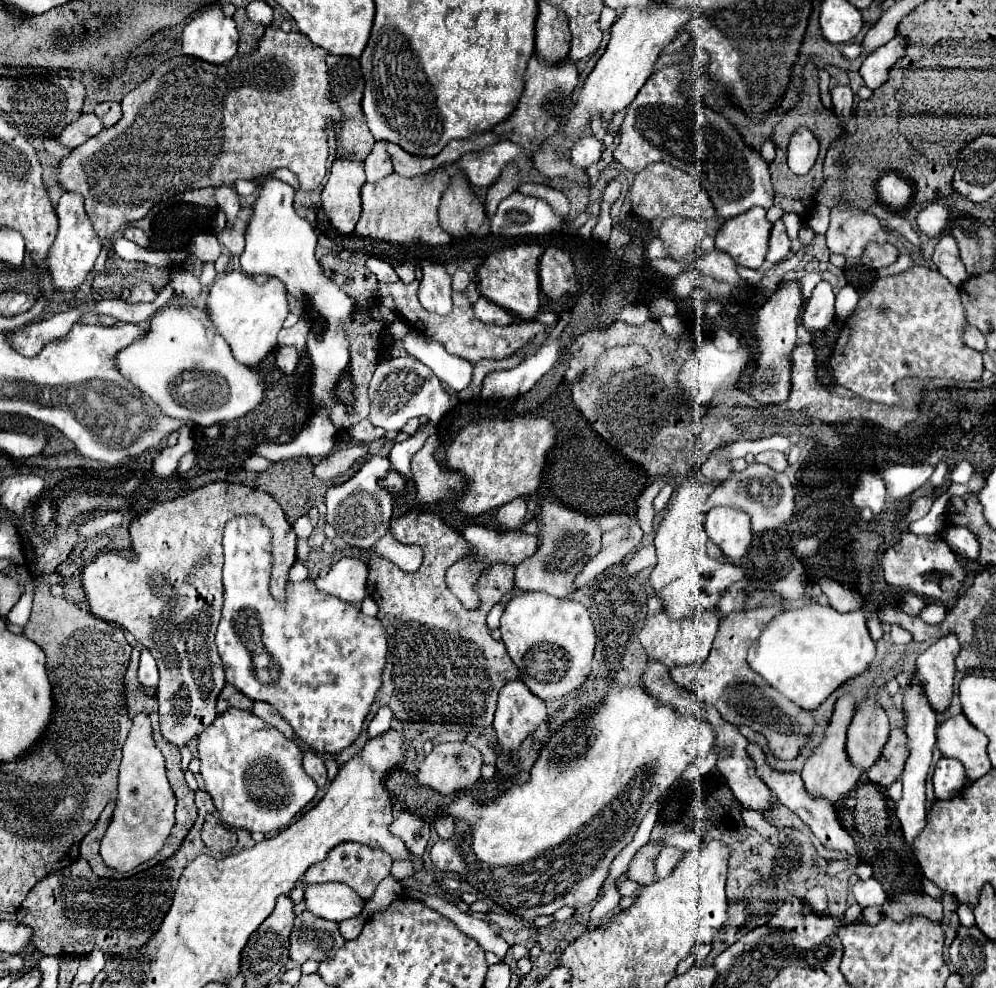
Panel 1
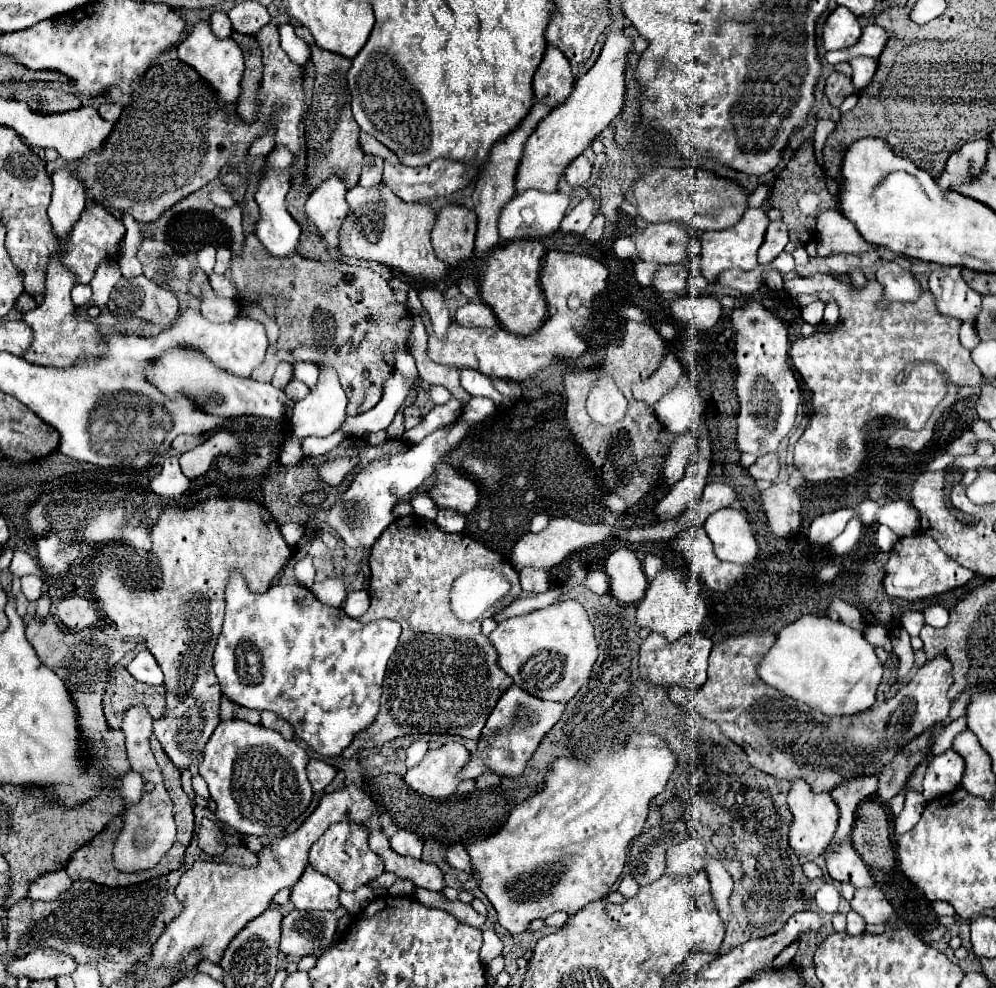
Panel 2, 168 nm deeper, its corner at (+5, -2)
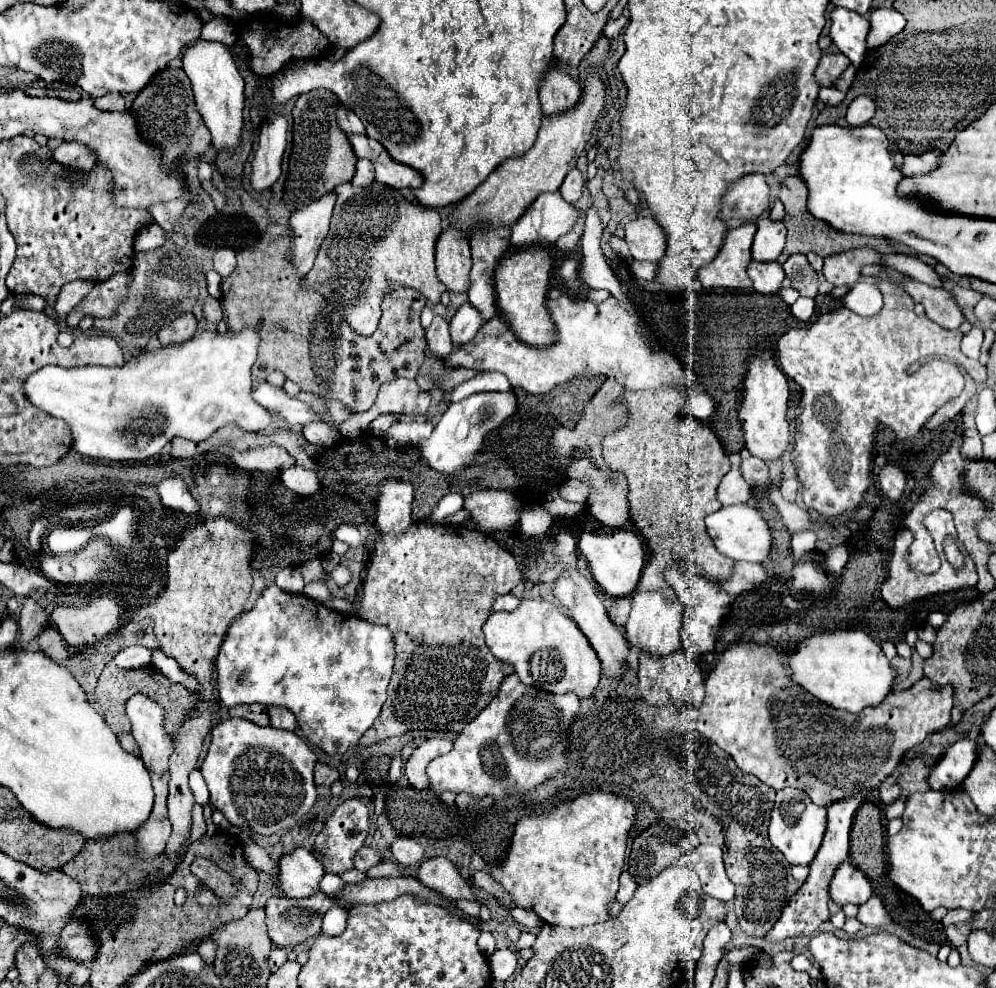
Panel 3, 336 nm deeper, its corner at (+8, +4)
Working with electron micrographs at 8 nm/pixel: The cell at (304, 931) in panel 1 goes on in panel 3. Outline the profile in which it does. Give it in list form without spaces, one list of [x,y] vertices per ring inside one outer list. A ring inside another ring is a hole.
[[[325,893],[311,899],[271,897],[267,901],[267,929],[269,937],[279,947],[295,947],[321,933],[321,921],[329,907],[337,905]]]

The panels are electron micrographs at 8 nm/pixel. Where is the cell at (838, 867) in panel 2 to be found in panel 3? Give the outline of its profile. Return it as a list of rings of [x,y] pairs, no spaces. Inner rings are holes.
[[[851,861],[841,863],[841,867],[835,871],[829,893],[833,903],[837,903],[839,907],[847,903],[853,903],[853,905],[867,903],[867,899],[873,895],[869,879],[863,875],[863,871],[853,867]]]

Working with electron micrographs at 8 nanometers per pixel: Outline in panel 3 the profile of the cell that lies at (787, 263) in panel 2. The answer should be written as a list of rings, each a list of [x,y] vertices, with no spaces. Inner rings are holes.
[[[753,261],[749,265],[749,277],[753,279],[755,291],[763,293],[763,295],[773,295],[779,293],[779,289],[783,287],[783,267],[779,263],[757,263]]]

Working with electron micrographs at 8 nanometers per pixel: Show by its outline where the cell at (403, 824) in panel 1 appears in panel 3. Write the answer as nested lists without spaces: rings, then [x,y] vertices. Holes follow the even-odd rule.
[[[409,837],[395,839],[395,843],[391,845],[391,853],[395,861],[403,867],[415,867],[423,861],[423,847]]]

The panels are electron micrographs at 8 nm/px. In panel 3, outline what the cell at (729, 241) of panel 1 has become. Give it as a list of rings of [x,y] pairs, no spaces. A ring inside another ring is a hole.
[[[743,223],[741,227],[727,231],[717,259],[699,271],[699,281],[707,291],[717,287],[749,289],[753,285],[747,275],[747,265],[751,263],[751,243],[755,231],[755,223]]]

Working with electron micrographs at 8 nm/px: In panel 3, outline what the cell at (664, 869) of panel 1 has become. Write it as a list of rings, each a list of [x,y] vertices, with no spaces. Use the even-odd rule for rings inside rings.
[[[699,845],[695,851],[681,855],[675,863],[695,869],[703,891],[721,901],[731,901],[735,887],[729,881],[723,865],[723,851],[717,845]]]

